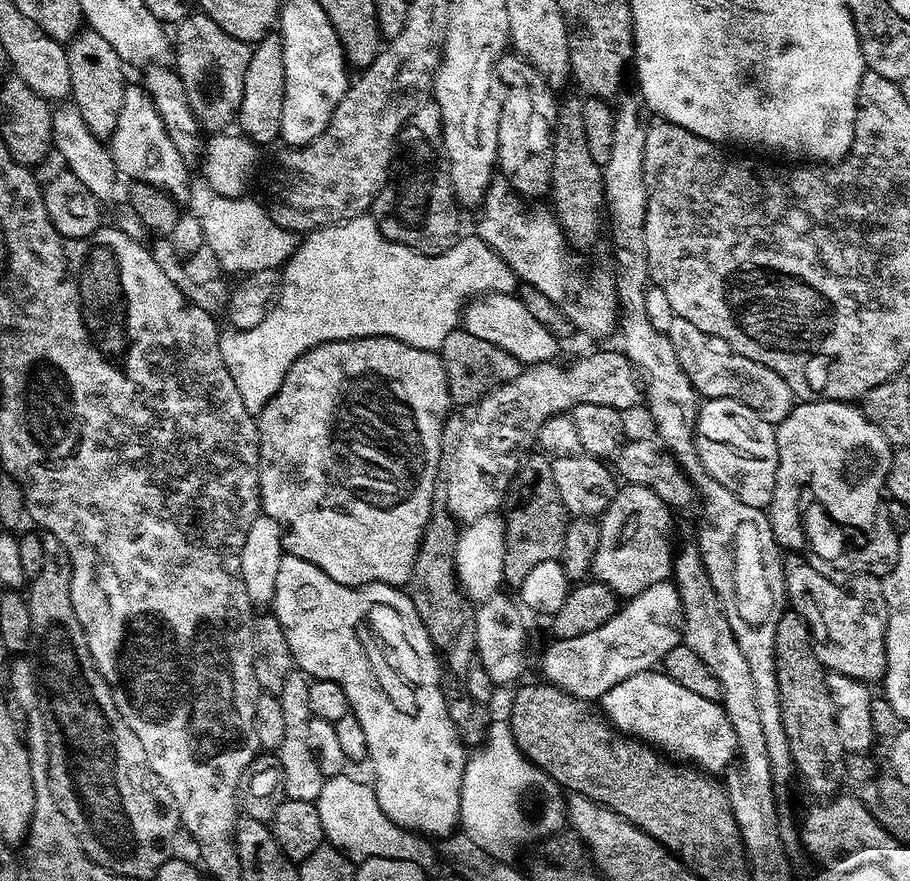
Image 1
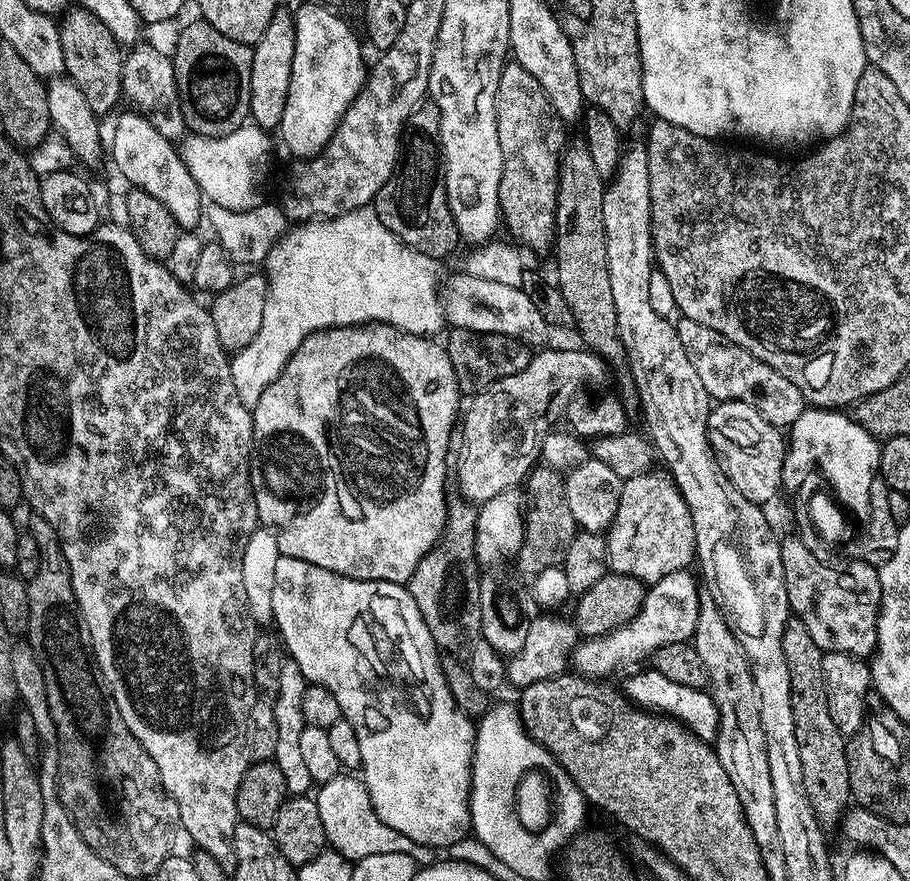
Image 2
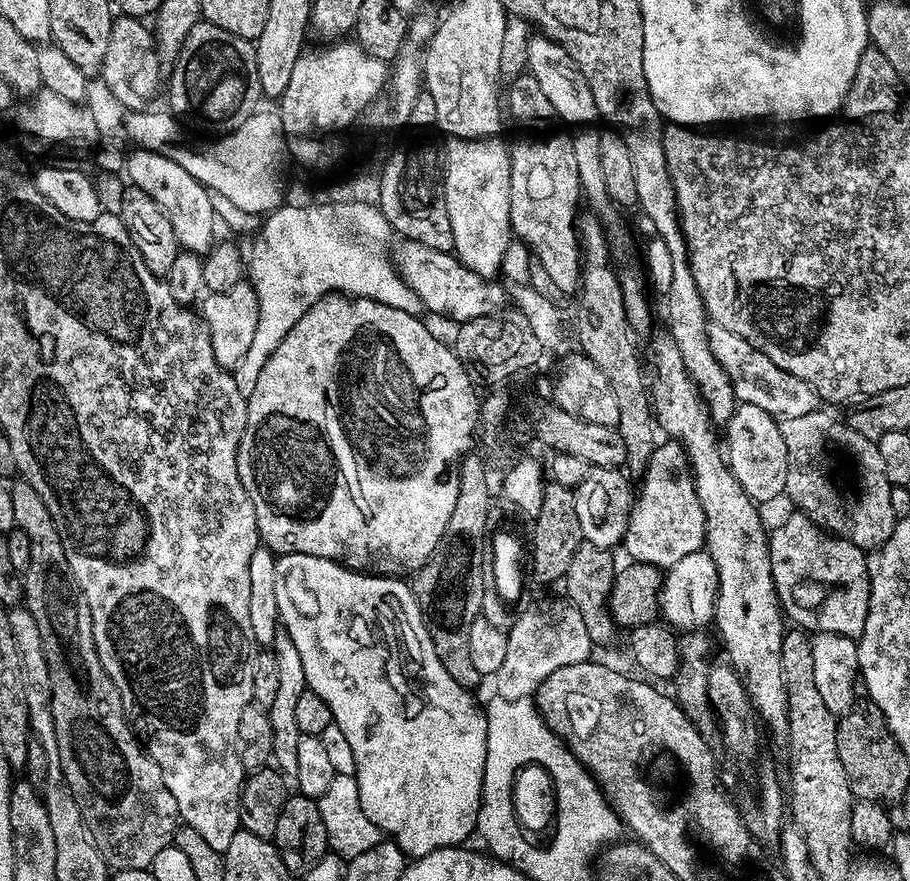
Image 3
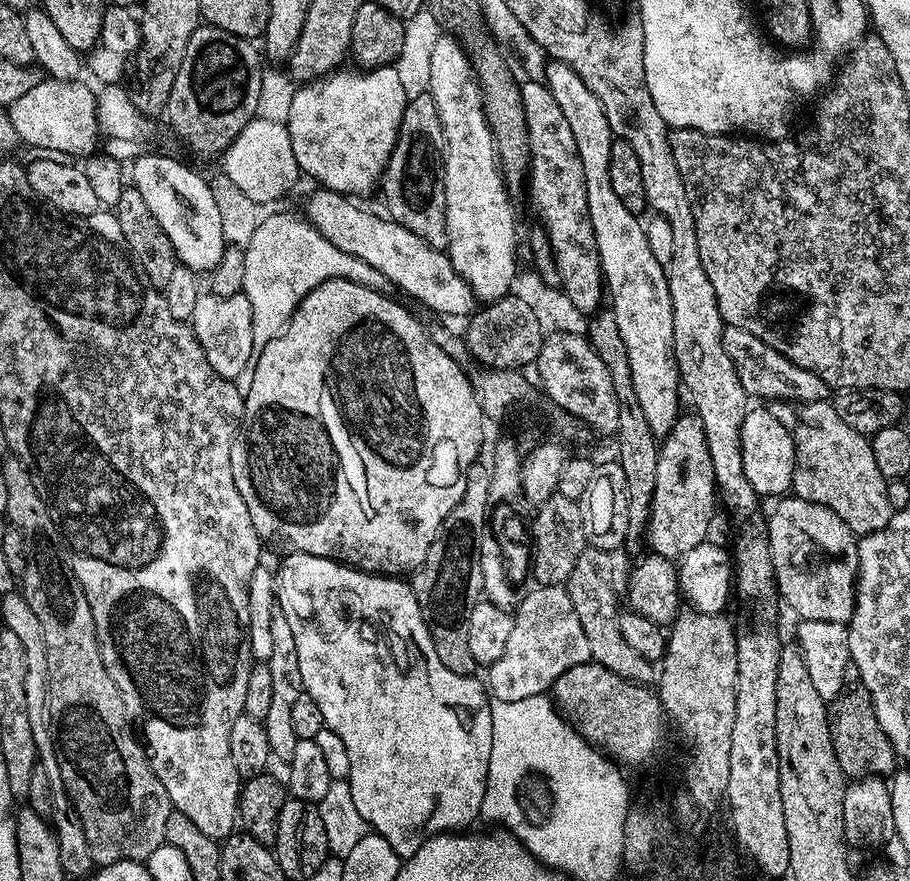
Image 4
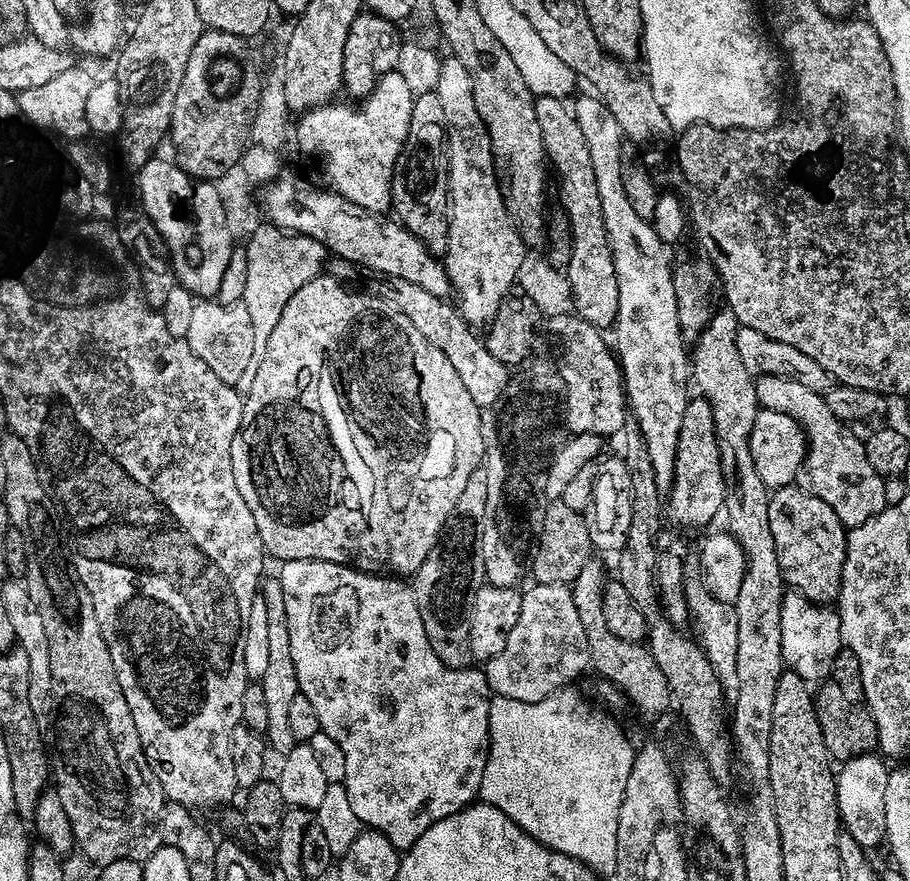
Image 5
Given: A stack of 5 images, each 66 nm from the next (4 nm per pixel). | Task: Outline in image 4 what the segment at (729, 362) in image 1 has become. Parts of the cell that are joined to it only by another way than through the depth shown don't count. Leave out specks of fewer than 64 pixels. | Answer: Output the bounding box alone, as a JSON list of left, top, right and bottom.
[723,327,829,403]

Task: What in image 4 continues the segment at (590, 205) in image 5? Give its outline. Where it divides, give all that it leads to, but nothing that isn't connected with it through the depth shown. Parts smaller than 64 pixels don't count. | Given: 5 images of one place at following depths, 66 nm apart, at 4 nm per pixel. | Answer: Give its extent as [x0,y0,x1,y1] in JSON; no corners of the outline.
[520,78,602,314]

